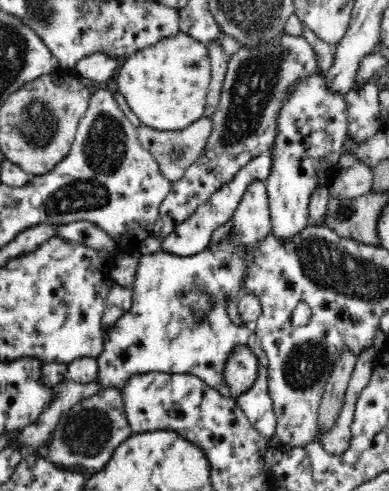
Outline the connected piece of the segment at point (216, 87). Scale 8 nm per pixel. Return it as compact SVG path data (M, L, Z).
M221 33L216 41L207 44L208 53L210 54L210 64L212 64L211 80L207 91L206 103L204 107L204 116L210 117L217 110L220 103L221 89L227 72L229 58L223 54L219 48L219 39L224 36Z

